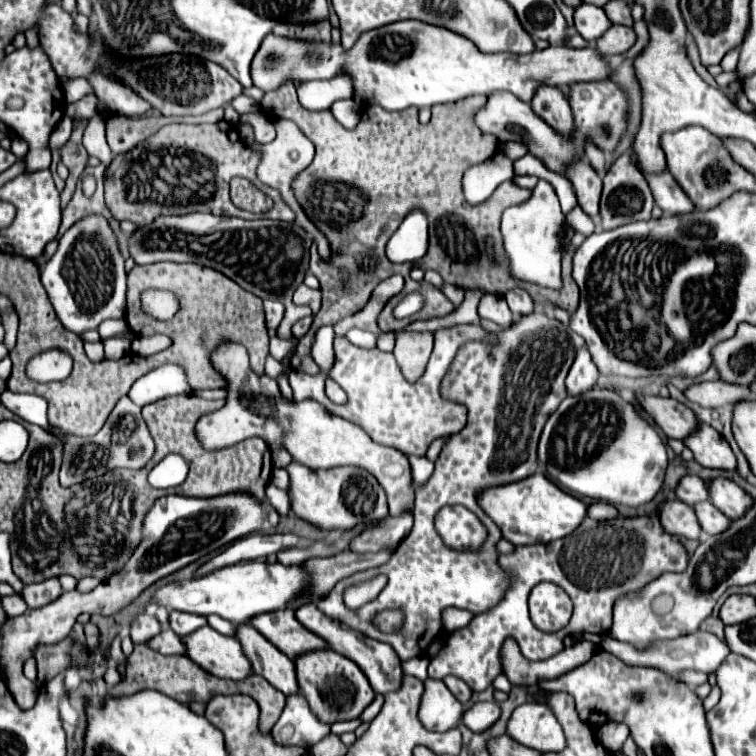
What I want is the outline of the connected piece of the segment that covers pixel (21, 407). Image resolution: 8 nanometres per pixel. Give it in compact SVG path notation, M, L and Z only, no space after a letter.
M14 393L14 395L8 395L8 401L2 401L2 403L24 421L44 429L48 427L48 415L46 415L48 403L42 397L30 395L30 393Z

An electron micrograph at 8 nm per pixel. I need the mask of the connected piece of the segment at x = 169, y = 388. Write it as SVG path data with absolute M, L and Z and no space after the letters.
M166 363L166 365L152 369L144 377L140 377L132 385L128 397L136 405L144 407L144 405L154 403L158 399L164 399L170 395L182 395L182 393L186 393L186 395L194 393L194 389L188 383L186 371L180 365Z

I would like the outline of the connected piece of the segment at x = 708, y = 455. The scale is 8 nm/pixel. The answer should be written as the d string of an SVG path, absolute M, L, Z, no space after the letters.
M700 423L698 431L692 435L690 441L684 441L688 449L692 449L696 461L708 469L722 469L722 471L736 471L736 457L730 445L722 439L718 431Z

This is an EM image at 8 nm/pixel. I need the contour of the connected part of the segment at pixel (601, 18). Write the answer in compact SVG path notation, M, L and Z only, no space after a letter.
M582 5L582 7L576 7L576 13L574 13L574 25L576 25L576 31L588 41L588 43L594 43L596 39L600 39L612 25L612 21L606 17L606 11L602 7L596 7L596 5Z

